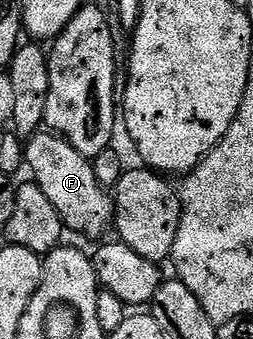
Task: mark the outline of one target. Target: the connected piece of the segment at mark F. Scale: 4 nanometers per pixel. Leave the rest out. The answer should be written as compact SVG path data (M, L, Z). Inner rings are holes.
M41 130L24 144L24 163L27 171L32 171L31 179L50 198L58 218L62 218L69 233L77 232L80 236L89 236L99 241L104 231L111 229L116 215L113 197L100 185L96 177L96 168L89 157L78 154L70 142L57 136L51 130Z

